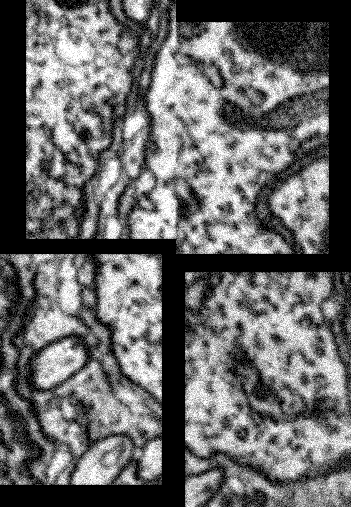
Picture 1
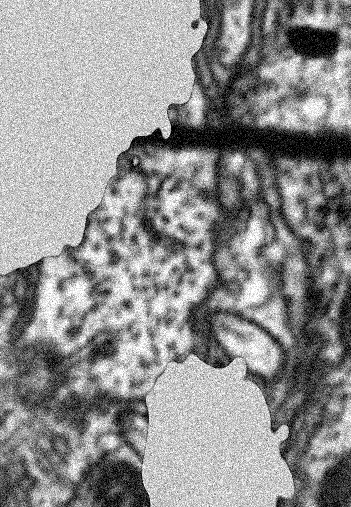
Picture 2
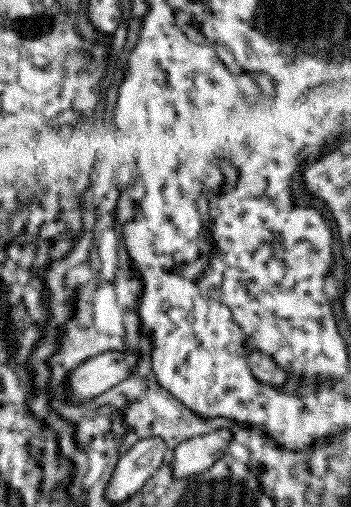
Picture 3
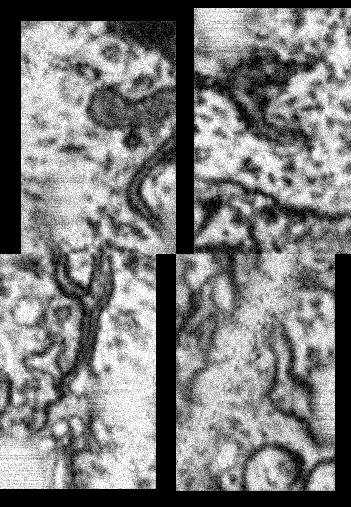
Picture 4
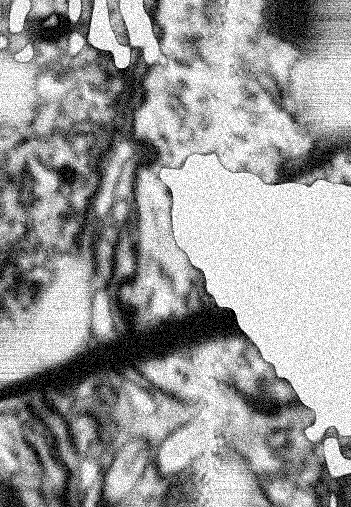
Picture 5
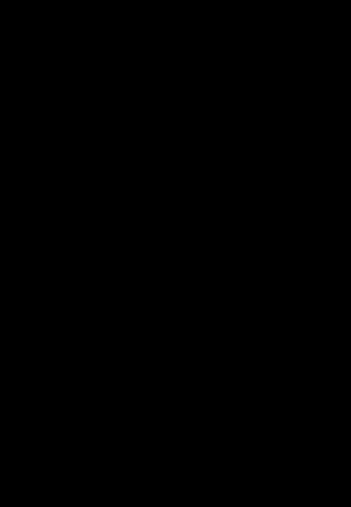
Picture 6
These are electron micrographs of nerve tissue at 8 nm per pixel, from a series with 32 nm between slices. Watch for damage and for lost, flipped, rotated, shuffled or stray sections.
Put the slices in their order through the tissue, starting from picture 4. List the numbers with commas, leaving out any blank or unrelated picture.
4, 1, 3, 5, 2

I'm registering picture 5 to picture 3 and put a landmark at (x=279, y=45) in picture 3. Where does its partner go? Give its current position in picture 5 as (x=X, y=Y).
(x=284, y=45)

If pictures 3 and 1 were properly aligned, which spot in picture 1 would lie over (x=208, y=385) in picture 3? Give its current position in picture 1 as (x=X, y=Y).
(x=206, y=416)

